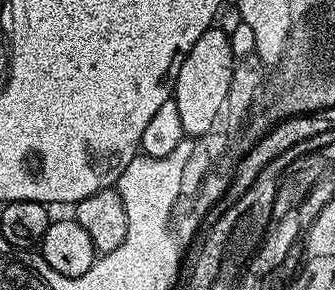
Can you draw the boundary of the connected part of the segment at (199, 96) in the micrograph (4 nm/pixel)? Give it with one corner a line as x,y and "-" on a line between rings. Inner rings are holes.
219,26
207,28
202,34
202,38
198,38
194,42
194,46
188,49
186,58
178,70
178,78
176,79
176,86
174,89
174,99
178,106
178,115
182,117
182,126
189,137
199,137
211,130
213,124
217,122
218,117
225,111
234,67
232,47
230,46
228,38
229,33
225,31
225,29
223,32

